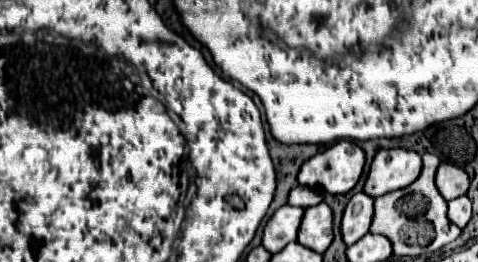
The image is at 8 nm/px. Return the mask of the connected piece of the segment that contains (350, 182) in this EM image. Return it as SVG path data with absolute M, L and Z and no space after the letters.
M340 140L322 154L306 160L298 174L298 182L320 192L346 194L360 180L364 164L366 152L350 140Z

